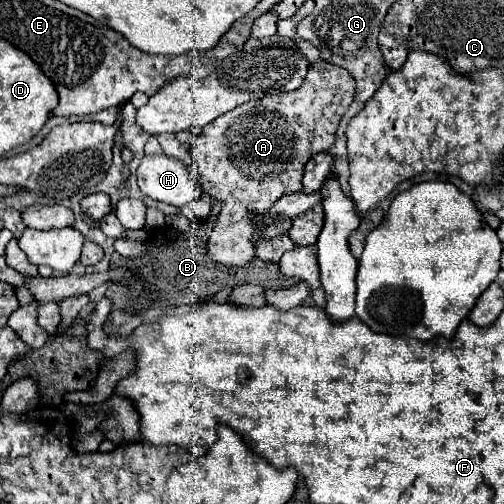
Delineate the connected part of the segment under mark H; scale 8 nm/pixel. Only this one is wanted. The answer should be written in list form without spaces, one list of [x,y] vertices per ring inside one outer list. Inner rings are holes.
[[[163,154],[143,156],[135,174],[145,196],[171,204],[179,210],[203,194],[197,174],[191,172],[181,160]]]

